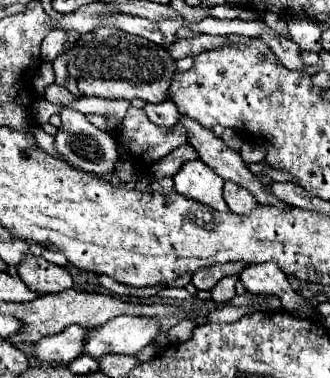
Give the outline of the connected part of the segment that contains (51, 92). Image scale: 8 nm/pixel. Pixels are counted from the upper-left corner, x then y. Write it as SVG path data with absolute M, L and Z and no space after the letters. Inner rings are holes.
M50 84L46 90L44 90L44 100L52 102L52 104L70 104L72 100L76 100L64 86L58 86L58 84Z

